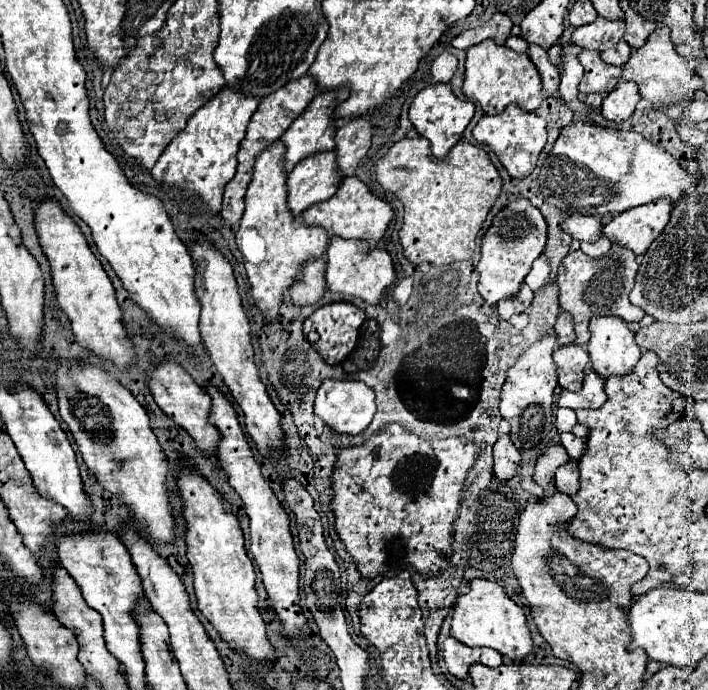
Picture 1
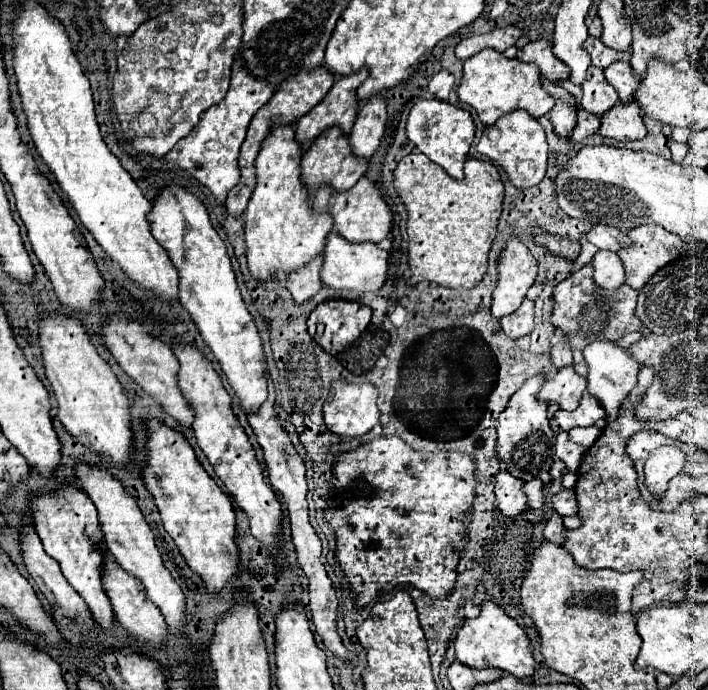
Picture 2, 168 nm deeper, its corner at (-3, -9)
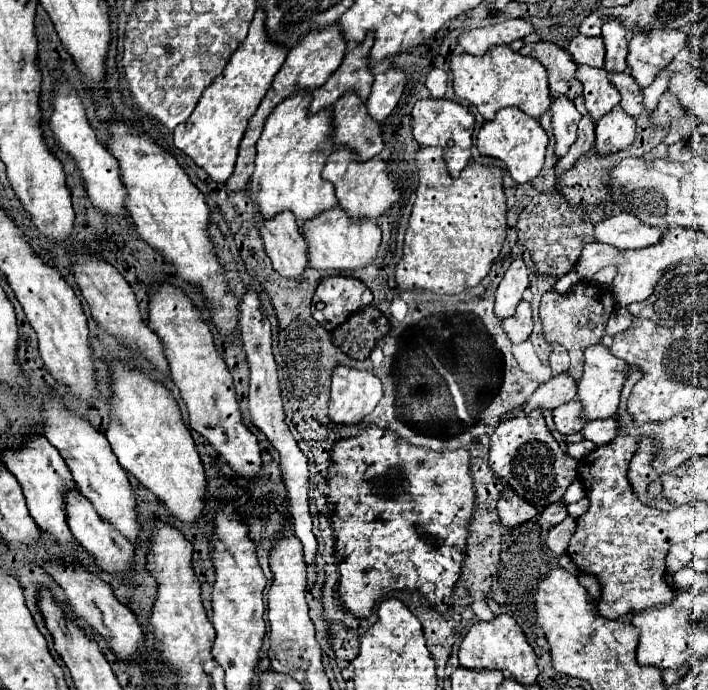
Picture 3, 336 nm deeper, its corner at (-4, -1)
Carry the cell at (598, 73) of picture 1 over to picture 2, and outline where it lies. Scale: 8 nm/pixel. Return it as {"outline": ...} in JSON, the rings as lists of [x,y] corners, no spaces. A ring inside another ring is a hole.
{"outline":[[[588,66],[582,90],[584,90],[582,108],[596,116],[602,116],[612,106],[618,104],[618,92],[602,78],[602,70],[598,70],[596,66]]]}

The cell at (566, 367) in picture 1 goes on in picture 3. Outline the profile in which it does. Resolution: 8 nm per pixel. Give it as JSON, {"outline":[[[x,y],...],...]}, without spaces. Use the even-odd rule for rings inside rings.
{"outline":[[[557,374],[551,380],[547,380],[545,384],[541,384],[531,398],[525,404],[525,410],[533,410],[533,408],[547,408],[553,410],[569,400],[573,400],[577,394],[577,382],[567,374]]]}

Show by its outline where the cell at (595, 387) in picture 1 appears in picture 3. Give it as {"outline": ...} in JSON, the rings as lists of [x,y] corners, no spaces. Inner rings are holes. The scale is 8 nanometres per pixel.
{"outline":[[[571,400],[563,406],[557,406],[553,410],[553,420],[555,420],[555,426],[561,434],[575,434],[575,432],[581,432],[583,426],[587,424],[585,418],[581,418],[581,412],[583,412],[583,406],[579,406],[579,402]]]}

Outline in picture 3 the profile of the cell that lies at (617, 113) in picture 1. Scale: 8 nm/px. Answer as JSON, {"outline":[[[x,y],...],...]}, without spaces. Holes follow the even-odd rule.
{"outline":[[[623,108],[607,112],[595,126],[595,150],[599,154],[609,154],[627,148],[637,138],[635,128],[635,118],[625,114]]]}

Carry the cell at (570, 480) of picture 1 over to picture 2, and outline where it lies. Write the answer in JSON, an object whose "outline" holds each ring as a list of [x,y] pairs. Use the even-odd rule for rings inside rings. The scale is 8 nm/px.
{"outline":[[[560,490],[554,498],[552,498],[552,510],[558,516],[572,516],[578,512],[578,502],[572,490]]]}

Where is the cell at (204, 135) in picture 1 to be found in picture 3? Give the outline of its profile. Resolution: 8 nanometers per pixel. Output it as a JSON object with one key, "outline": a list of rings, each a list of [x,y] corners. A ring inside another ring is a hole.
{"outline":[[[257,8],[247,38],[233,52],[223,74],[203,92],[193,114],[185,124],[179,124],[173,132],[175,146],[183,150],[193,162],[203,168],[215,182],[227,182],[237,162],[237,148],[245,134],[249,118],[255,114],[259,102],[271,88],[271,82],[285,62],[285,48],[275,46],[265,36],[263,8]]]}

